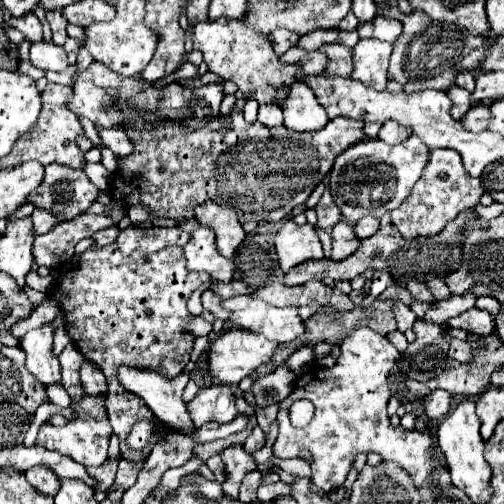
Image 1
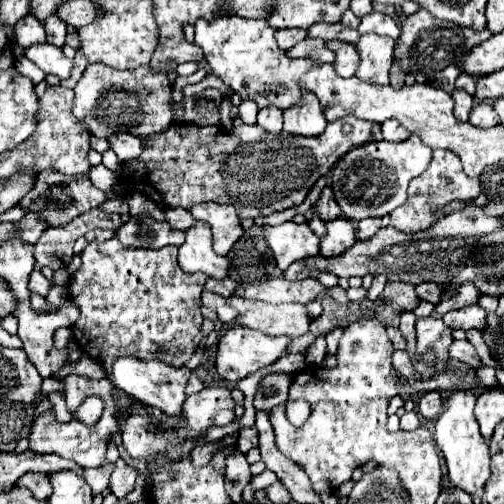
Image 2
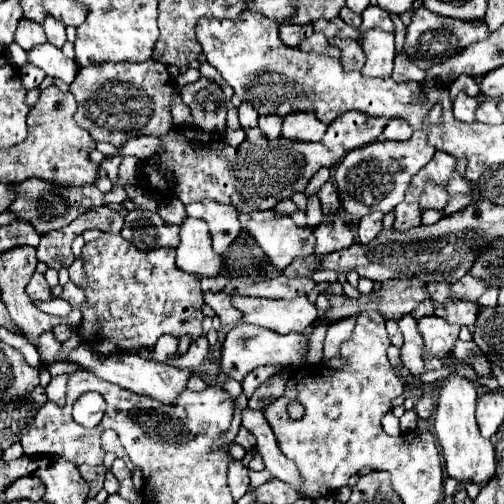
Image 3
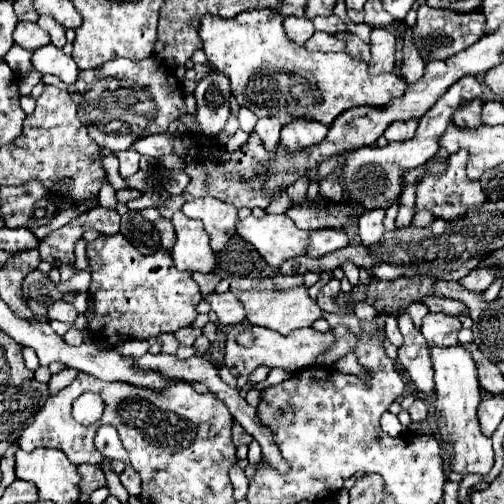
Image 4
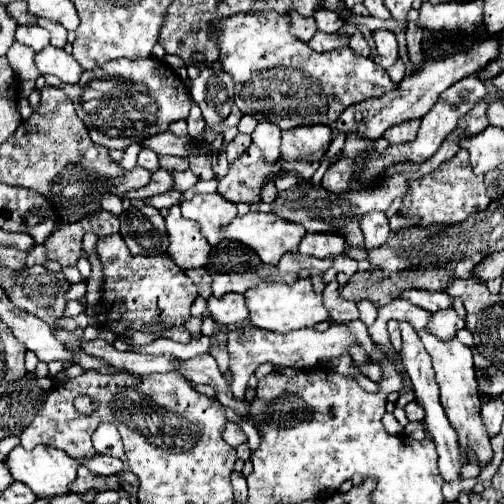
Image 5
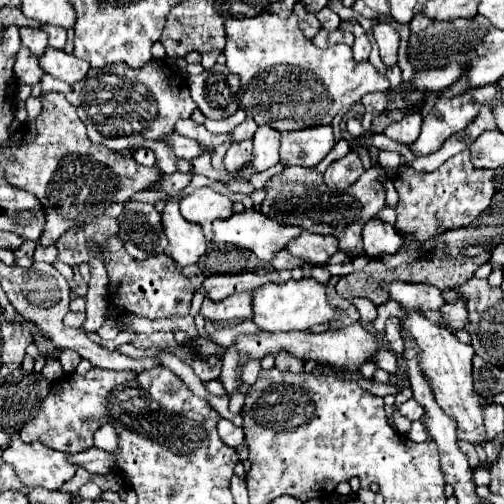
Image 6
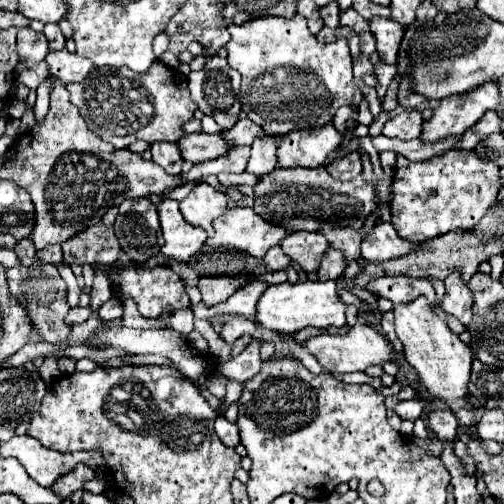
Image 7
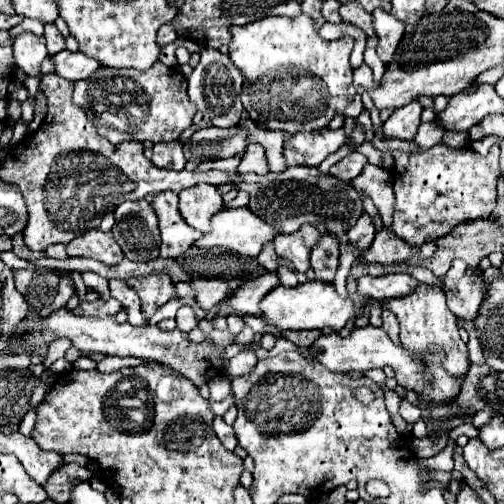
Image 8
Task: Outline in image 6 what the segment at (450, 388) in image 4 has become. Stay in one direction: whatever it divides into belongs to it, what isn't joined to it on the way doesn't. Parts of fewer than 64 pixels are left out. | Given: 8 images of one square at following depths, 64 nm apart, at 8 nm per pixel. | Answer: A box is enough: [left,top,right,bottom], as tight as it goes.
[400,308,486,444]

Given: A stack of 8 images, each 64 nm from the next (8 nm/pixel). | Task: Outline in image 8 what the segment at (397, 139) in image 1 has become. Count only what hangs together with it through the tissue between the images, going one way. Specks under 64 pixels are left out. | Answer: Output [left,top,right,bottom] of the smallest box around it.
[384,100,422,140]

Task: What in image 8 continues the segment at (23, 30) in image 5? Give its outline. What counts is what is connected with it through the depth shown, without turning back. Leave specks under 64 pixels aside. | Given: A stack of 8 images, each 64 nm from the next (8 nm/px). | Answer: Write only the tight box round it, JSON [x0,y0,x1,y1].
[14,34,48,76]

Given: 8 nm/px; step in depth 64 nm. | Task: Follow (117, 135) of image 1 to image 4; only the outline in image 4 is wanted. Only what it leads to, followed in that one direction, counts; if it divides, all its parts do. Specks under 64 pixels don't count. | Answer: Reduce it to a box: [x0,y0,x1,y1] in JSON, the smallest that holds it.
[132,134,172,158]

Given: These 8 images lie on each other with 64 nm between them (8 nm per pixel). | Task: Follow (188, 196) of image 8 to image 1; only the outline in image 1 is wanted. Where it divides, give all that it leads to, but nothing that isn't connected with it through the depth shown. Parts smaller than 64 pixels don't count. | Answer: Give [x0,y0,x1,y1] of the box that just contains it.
[194,202,246,258]

